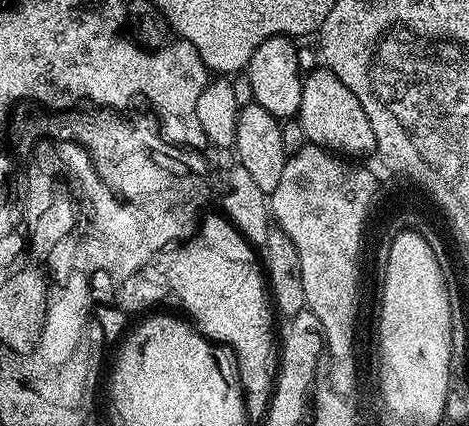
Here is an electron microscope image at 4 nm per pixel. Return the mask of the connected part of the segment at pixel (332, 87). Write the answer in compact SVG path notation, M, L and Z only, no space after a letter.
M318 67L304 76L297 120L310 144L351 157L376 150L374 131L362 104L330 69Z

